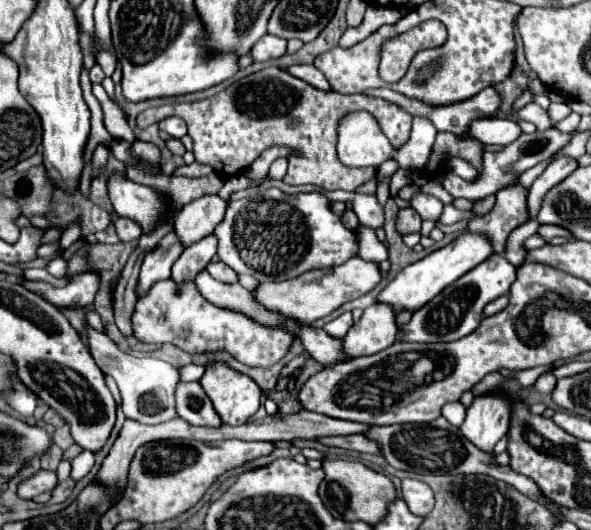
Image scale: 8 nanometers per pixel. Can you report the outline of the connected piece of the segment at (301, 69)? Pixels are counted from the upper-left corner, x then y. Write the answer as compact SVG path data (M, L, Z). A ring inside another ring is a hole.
M303 64L303 66L289 66L289 74L291 76L297 76L301 80L305 80L307 84L315 86L315 88L321 88L321 90L331 90L325 76L321 74L321 70L317 70L315 66L311 64Z

